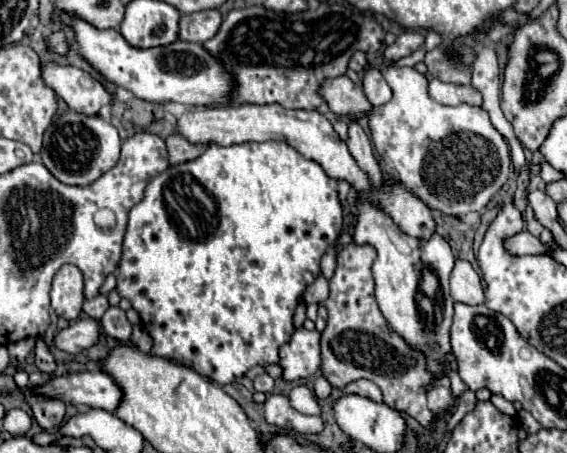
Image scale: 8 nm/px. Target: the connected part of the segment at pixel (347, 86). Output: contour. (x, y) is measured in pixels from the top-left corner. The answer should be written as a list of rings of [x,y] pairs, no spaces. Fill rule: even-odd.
[[[346,75],[322,81],[318,93],[328,103],[330,111],[336,113],[338,117],[358,119],[362,113],[368,115],[368,111],[372,109],[362,87],[352,83]]]

